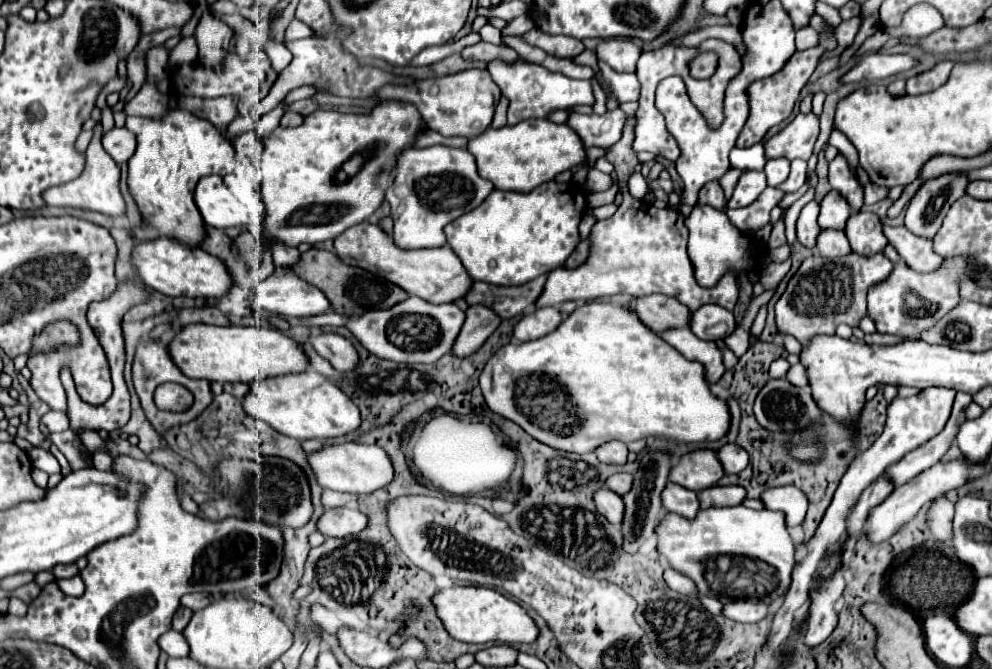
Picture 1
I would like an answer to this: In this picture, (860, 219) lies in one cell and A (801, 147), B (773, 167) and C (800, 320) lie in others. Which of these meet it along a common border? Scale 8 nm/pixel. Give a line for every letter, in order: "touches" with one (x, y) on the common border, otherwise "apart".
A: apart
B: apart
C: touches (866, 255)

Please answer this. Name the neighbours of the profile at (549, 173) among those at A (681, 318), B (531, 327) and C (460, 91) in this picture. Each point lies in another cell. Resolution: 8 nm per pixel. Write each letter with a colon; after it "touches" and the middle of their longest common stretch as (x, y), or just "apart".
A: apart
B: apart
C: touches (479, 134)

